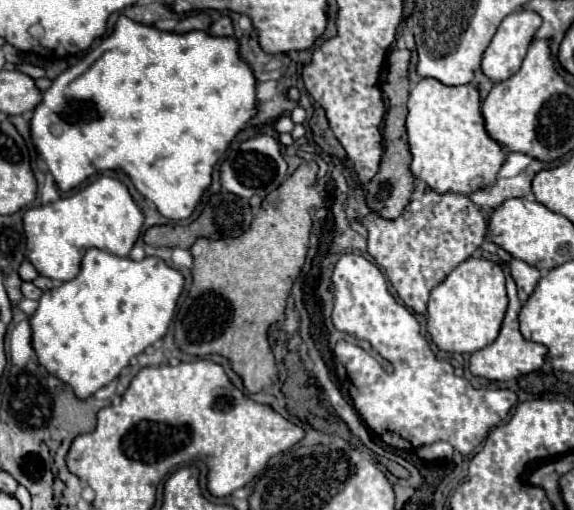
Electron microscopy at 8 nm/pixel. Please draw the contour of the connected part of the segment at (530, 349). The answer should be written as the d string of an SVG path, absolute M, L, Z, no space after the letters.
M496 245L496 253L501 257L503 261L503 271L506 278L506 291L507 297L509 297L509 307L507 307L507 313L505 313L505 319L503 319L503 325L501 325L501 333L499 337L475 351L469 359L469 371L475 375L475 377L485 377L489 381L509 381L509 379L517 379L523 375L531 373L531 371L537 371L541 369L541 365L545 363L545 347L537 345L537 343L531 343L531 341L525 341L523 335L519 333L519 309L521 309L521 301L517 299L517 289L515 289L515 283L509 275L509 265L508 262L512 258L507 252L503 251L501 247Z

